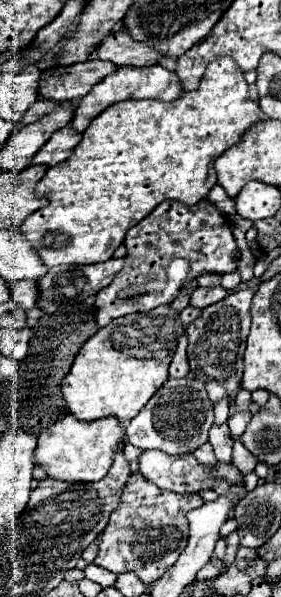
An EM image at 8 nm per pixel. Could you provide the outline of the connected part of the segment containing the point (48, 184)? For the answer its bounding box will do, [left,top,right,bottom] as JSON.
[21,56,263,268]

